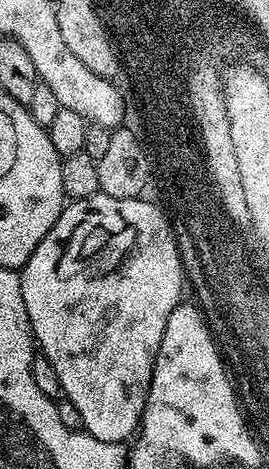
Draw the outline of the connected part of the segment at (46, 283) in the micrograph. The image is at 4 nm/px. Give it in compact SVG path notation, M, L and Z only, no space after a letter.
M97 191L91 195L74 198L63 207L60 218L48 234L36 246L32 258L20 270L22 277L22 293L24 294L24 310L28 310L28 322L37 351L56 370L56 378L60 378L62 396L76 406L77 413L83 419L84 431L90 436L100 438L100 442L122 444L129 441L137 433L142 422L142 411L148 398L148 390L152 382L154 359L160 350L160 338L164 338L164 326L168 326L168 314L183 299L184 271L178 252L178 244L167 213L151 200L129 200L128 198L112 198Z

